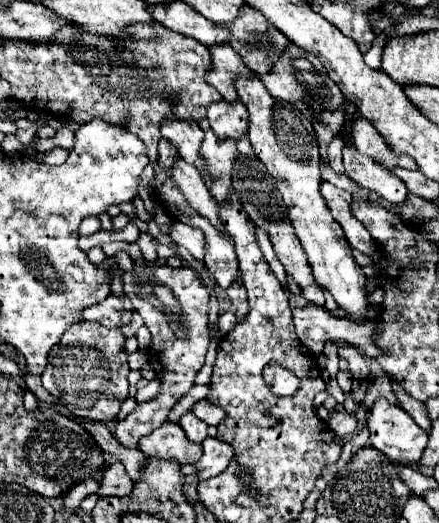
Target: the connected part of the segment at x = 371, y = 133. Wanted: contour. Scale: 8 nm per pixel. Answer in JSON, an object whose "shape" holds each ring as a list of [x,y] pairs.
{"shape":[[[360,118],[352,126],[352,142],[360,154],[374,158],[386,170],[392,170],[392,168],[416,170],[416,162],[412,162],[412,158],[408,156],[394,154],[394,150],[384,142],[384,138],[380,138],[378,130],[364,118]]]}

